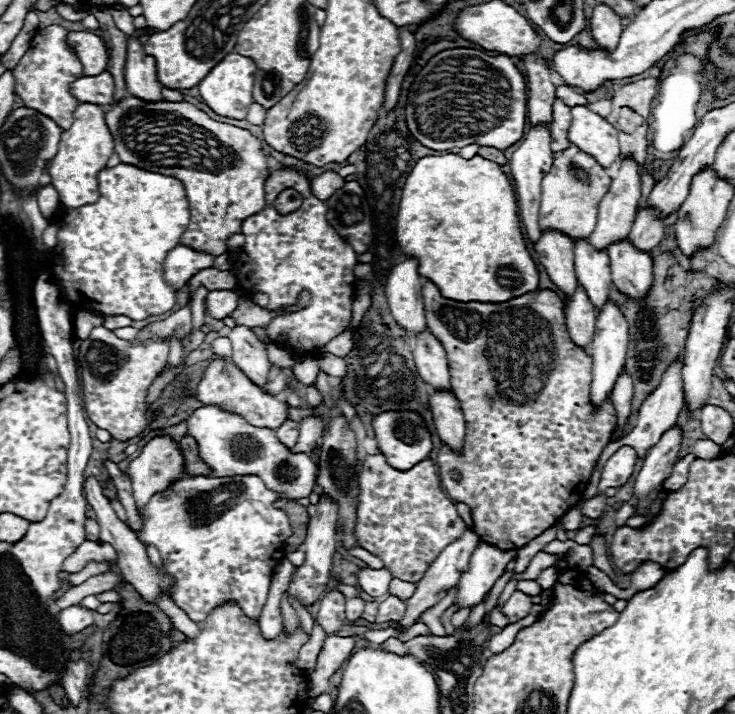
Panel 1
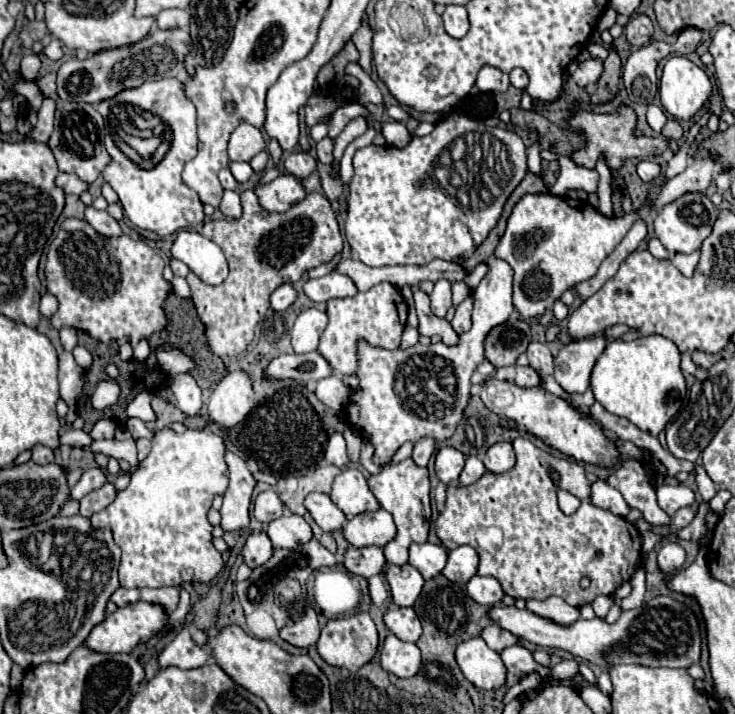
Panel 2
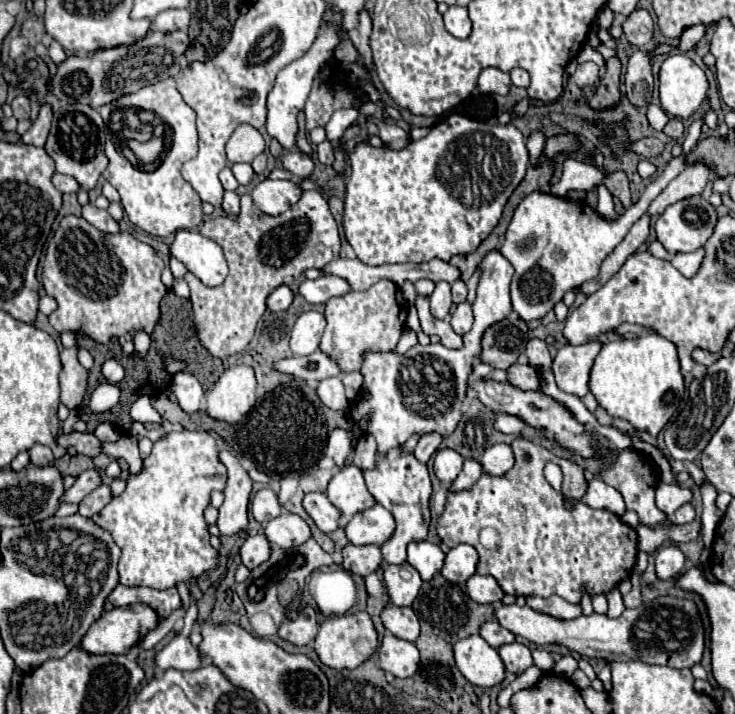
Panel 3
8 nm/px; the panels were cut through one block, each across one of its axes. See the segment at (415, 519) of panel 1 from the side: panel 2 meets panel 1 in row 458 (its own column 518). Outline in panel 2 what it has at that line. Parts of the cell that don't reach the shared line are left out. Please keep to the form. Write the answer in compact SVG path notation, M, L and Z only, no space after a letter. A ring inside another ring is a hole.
M516 366L514 384L522 388L534 388L540 386L540 376L536 374L536 370L532 370L532 366Z

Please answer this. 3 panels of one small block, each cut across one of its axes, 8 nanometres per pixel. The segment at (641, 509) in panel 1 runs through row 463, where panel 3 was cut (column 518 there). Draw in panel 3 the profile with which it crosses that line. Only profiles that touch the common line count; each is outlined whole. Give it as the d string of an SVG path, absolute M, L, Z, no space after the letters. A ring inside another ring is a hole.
M512 642L508 646L502 646L498 650L504 666L508 672L512 674L522 674L526 668L534 666L534 660L532 660L532 654L530 650L524 646L524 644L518 644L518 642Z

